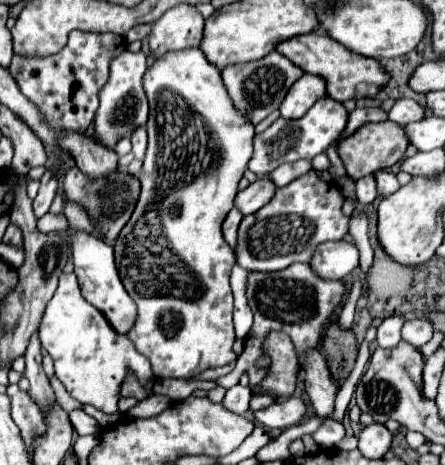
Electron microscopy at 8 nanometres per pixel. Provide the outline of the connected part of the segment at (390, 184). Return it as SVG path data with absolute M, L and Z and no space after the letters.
M379 170L373 174L375 176L375 182L377 182L377 192L381 196L389 196L393 194L397 188L401 188L401 184L397 182L397 176L387 172L387 170Z

